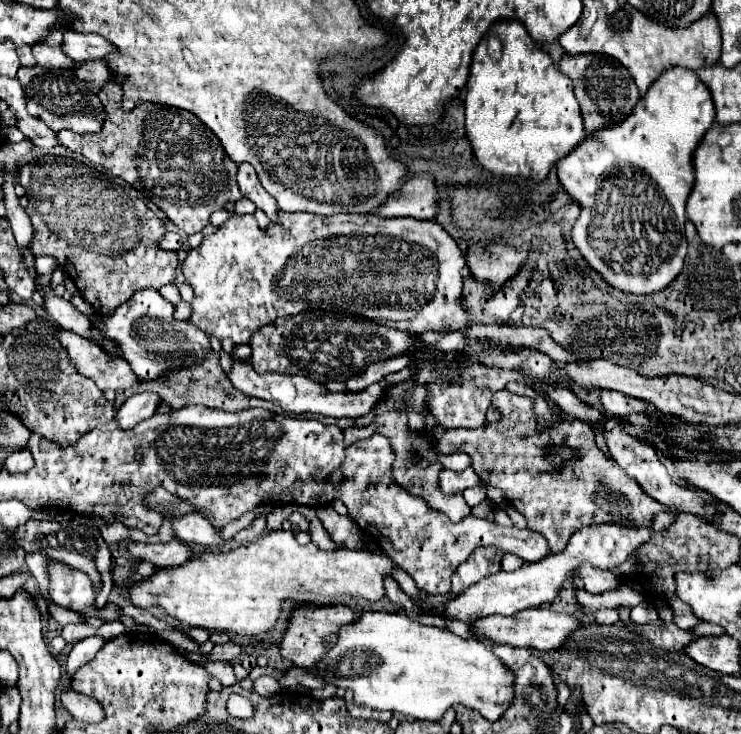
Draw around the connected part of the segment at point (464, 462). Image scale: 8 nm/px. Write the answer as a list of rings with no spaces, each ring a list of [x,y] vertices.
[[[439,454],[437,458],[439,458],[439,462],[441,462],[445,468],[449,468],[449,470],[465,470],[467,466],[471,466],[471,462],[469,462],[469,458],[467,458],[465,454],[453,454],[453,456],[443,456],[443,454]]]

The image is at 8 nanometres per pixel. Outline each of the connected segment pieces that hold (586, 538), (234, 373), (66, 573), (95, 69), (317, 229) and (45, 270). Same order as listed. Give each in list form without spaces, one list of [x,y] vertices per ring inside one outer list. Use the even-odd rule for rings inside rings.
[[[675,508],[671,512],[659,512],[659,516],[653,520],[653,526],[649,528],[623,526],[623,524],[613,524],[613,522],[601,524],[595,528],[583,528],[569,538],[563,552],[545,556],[543,560],[535,564],[525,564],[523,568],[515,572],[499,572],[495,576],[487,576],[487,580],[481,580],[479,584],[463,592],[463,596],[455,596],[445,606],[447,616],[471,624],[483,616],[491,616],[491,614],[513,616],[519,610],[539,608],[545,602],[553,602],[557,594],[563,590],[565,582],[575,580],[575,572],[581,564],[589,562],[593,568],[601,568],[601,570],[611,570],[611,568],[621,566],[641,544],[645,544],[651,538],[651,534],[663,532],[665,528],[669,528],[671,522],[677,518],[675,514],[679,514]]]
[[[233,360],[231,370],[227,372],[227,378],[231,380],[231,384],[241,390],[247,396],[255,396],[255,398],[263,398],[263,400],[277,400],[279,406],[285,412],[293,412],[293,414],[323,414],[334,418],[359,418],[365,416],[367,412],[371,412],[373,404],[379,400],[379,396],[383,396],[383,384],[371,384],[369,388],[361,390],[361,392],[329,392],[325,388],[325,384],[307,380],[303,376],[283,376],[283,374],[275,374],[275,372],[267,372],[267,374],[257,374],[249,362],[243,360]]]
[[[51,560],[47,566],[49,594],[55,604],[75,610],[77,614],[95,616],[97,608],[93,594],[93,580],[79,568]]]
[[[101,60],[75,62],[71,70],[73,70],[75,78],[79,78],[81,82],[85,82],[91,92],[99,92],[99,88],[101,88],[107,80],[111,80],[111,70],[109,70],[107,66],[103,66]]]
[[[279,210],[279,220],[271,222],[267,228],[259,228],[257,220],[253,218],[253,214],[239,214],[239,212],[231,212],[231,218],[227,222],[223,222],[211,236],[205,236],[203,242],[193,248],[185,262],[183,262],[183,274],[187,278],[187,282],[191,284],[195,298],[191,302],[191,318],[189,322],[207,332],[213,334],[217,338],[229,336],[233,342],[249,342],[251,334],[255,330],[259,330],[265,324],[271,324],[275,318],[281,316],[293,316],[299,312],[305,312],[311,306],[321,306],[323,310],[343,310],[343,312],[351,312],[351,314],[359,314],[367,320],[379,322],[383,326],[395,328],[395,330],[405,330],[405,332],[425,332],[425,330],[435,330],[435,332],[453,332],[453,330],[461,330],[465,324],[469,324],[465,336],[467,340],[475,340],[475,338],[487,338],[487,340],[495,340],[503,346],[527,346],[527,348],[535,348],[539,352],[545,352],[547,356],[551,356],[557,364],[567,364],[567,362],[575,362],[573,354],[569,354],[567,350],[563,350],[557,342],[551,340],[551,336],[547,334],[547,330],[543,328],[515,328],[509,324],[475,324],[469,320],[469,316],[465,314],[463,306],[461,306],[461,286],[463,286],[463,276],[461,276],[461,268],[465,266],[465,258],[463,252],[459,250],[457,242],[435,222],[435,220],[415,220],[415,218],[381,218],[375,214],[335,214],[335,216],[319,216],[319,214],[309,214],[309,212],[283,212]]]
[[[41,256],[35,260],[35,266],[37,266],[37,274],[53,274],[53,270],[57,268],[57,260],[55,258],[47,258],[47,256]]]

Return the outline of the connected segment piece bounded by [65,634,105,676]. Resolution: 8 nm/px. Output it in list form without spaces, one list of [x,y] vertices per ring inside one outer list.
[[[99,634],[79,640],[79,642],[73,646],[73,650],[71,650],[69,658],[67,658],[65,674],[67,674],[67,676],[73,676],[73,672],[79,670],[81,666],[85,666],[85,664],[95,656],[95,652],[97,652],[103,644],[105,644],[105,638],[101,638]]]

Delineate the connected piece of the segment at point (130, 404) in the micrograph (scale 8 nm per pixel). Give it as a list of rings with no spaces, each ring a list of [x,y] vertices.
[[[142,392],[131,396],[115,414],[121,428],[133,428],[137,422],[151,418],[159,408],[159,394]]]

